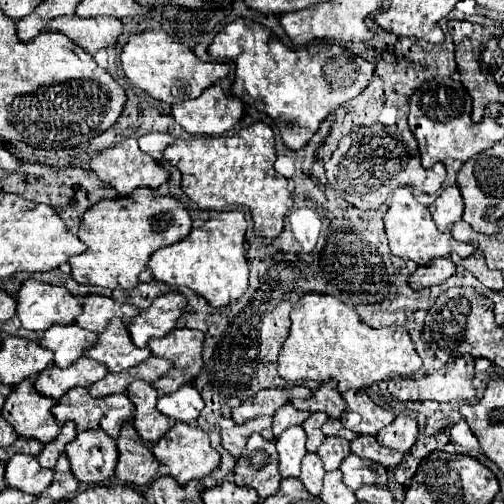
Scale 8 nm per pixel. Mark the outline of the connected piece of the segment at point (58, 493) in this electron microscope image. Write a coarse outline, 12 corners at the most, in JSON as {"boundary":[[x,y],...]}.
{"boundary":[[65,454],[57,460],[55,476],[47,488],[53,500],[73,498],[79,480]]}

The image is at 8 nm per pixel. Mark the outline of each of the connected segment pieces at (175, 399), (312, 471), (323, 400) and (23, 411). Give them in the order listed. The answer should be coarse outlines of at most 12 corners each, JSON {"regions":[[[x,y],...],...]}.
{"regions":[[[195,386],[157,400],[173,420],[195,422],[205,402]],[[305,454],[299,480],[307,492],[319,496],[323,464],[319,456]],[[329,380],[307,400],[309,412],[341,418],[345,410],[337,382]],[[31,380],[19,382],[3,406],[19,436],[51,442],[61,426],[55,400]]]}

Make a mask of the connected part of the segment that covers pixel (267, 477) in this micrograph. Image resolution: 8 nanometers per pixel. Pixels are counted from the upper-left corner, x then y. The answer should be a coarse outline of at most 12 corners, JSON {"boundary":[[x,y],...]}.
{"boundary":[[251,434],[233,474],[261,500],[281,482],[277,438]]}

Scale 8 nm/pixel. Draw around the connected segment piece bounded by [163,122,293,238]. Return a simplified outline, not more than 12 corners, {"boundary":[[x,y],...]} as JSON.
{"boundary":[[273,130],[175,140],[163,156],[201,210],[245,206],[257,236],[293,206]]}

